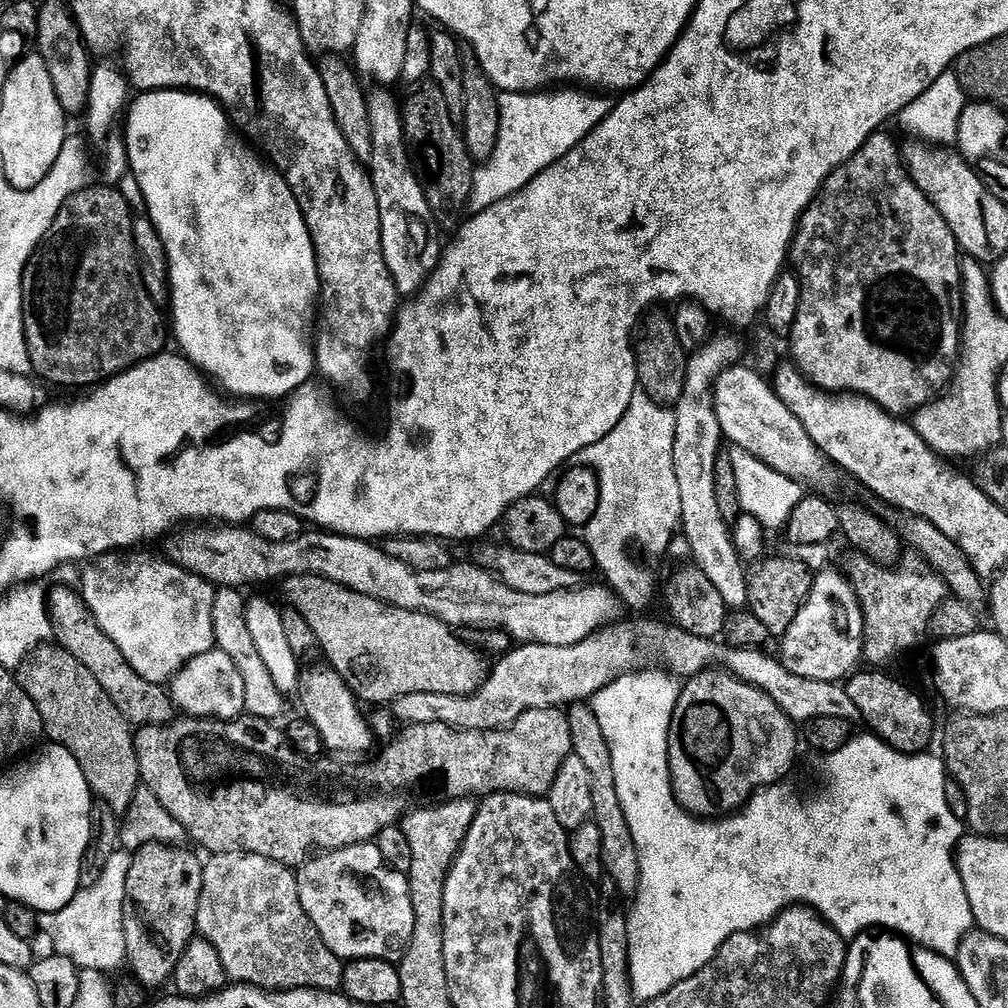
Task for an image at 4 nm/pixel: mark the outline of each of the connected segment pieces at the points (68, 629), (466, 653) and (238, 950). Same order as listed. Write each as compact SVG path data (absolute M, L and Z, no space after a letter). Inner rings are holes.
M72 588L54 589L48 596L48 616L55 643L65 648L86 670L90 670L90 674L94 674L98 686L106 690L113 708L123 719L125 716L136 724L155 726L165 723L173 715L174 705L169 693L159 684L146 682L146 678L139 676L128 665L114 642L110 642L104 631L96 625L92 612L77 589L76 592Z
M289 576L283 584L289 602L296 607L302 619L308 620L309 630L316 635L321 650L328 655L327 663L348 683L357 701L365 705L387 705L406 694L468 698L479 690L489 675L489 665L484 665L480 652L469 641L460 640L451 624L443 624L430 614L395 608L321 576Z
M237 852L216 854L203 865L201 896L197 906L194 928L207 940L211 951L216 953L229 981L251 984L265 990L287 990L290 988L316 988L320 968L308 941L310 923L305 905L296 893L298 880L291 867L270 858L262 858L258 853Z

